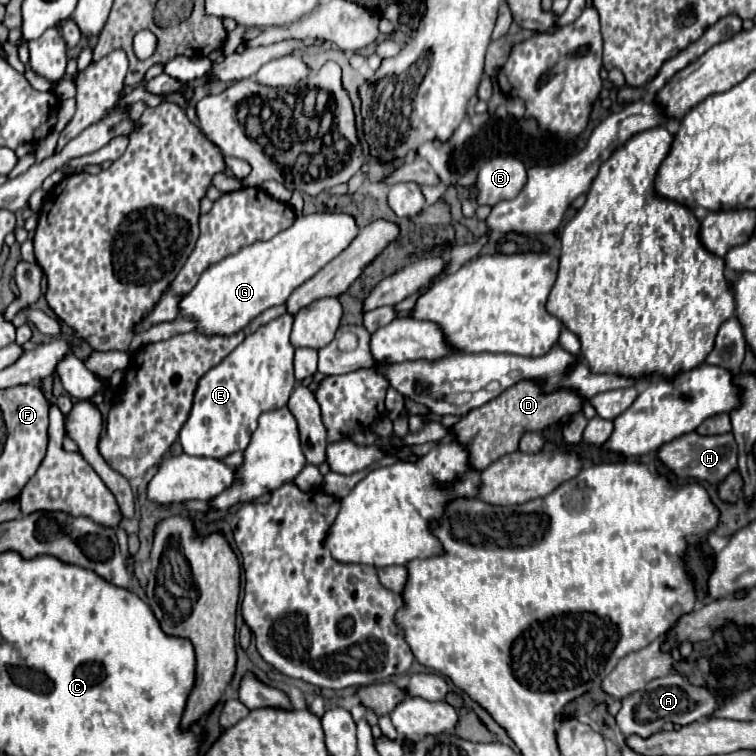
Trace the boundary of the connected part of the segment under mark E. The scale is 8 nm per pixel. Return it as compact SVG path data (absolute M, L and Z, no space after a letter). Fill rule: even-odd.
M282 315L264 327L260 327L256 333L248 335L220 365L210 369L198 383L192 413L186 421L186 425L180 431L180 443L182 449L188 455L200 455L200 457L214 457L224 459L236 451L244 451L246 445L250 445L252 431L258 427L258 417L272 407L284 407L290 399L290 393L296 387L294 379L294 347L290 343L290 329L292 329L292 315Z

